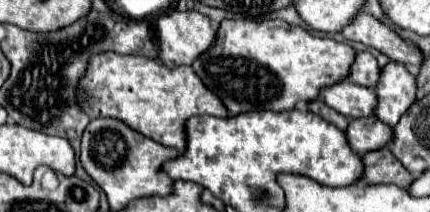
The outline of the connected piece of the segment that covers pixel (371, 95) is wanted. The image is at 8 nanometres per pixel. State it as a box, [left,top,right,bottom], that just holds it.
[321,80,375,118]

